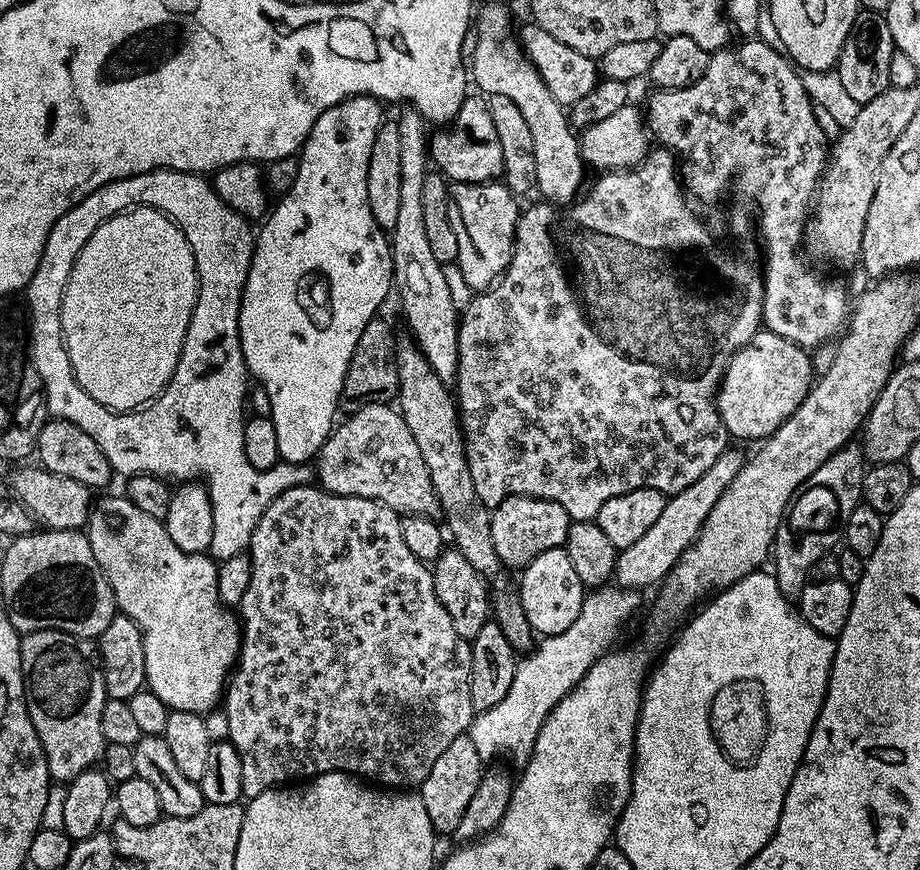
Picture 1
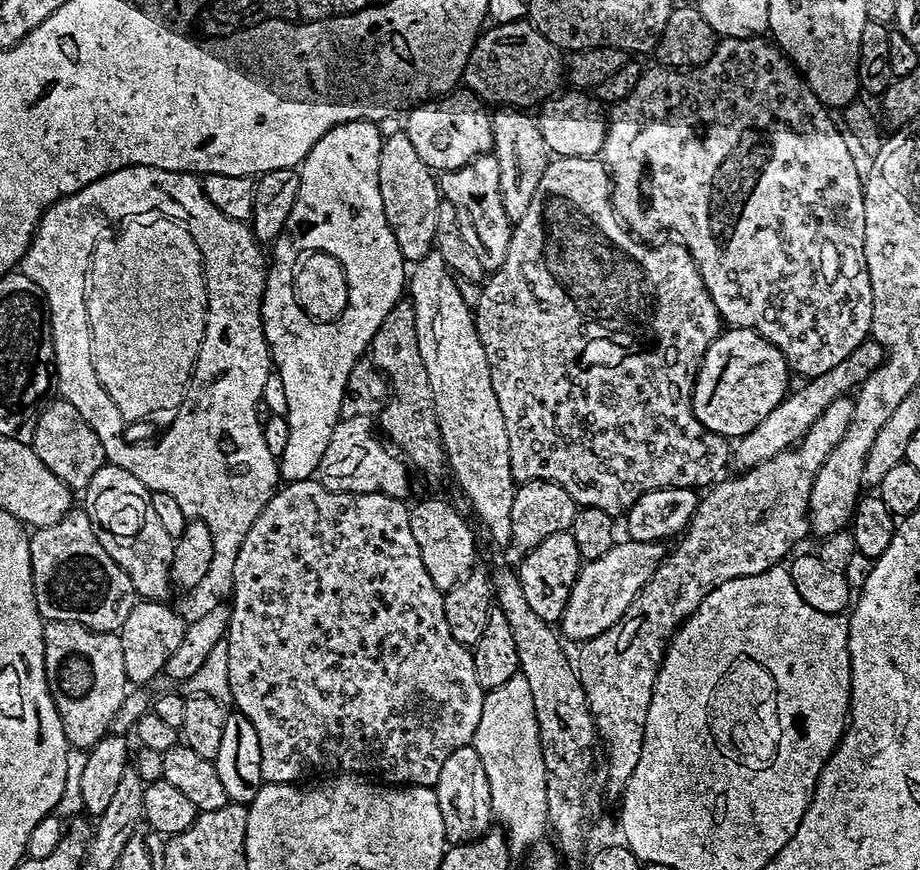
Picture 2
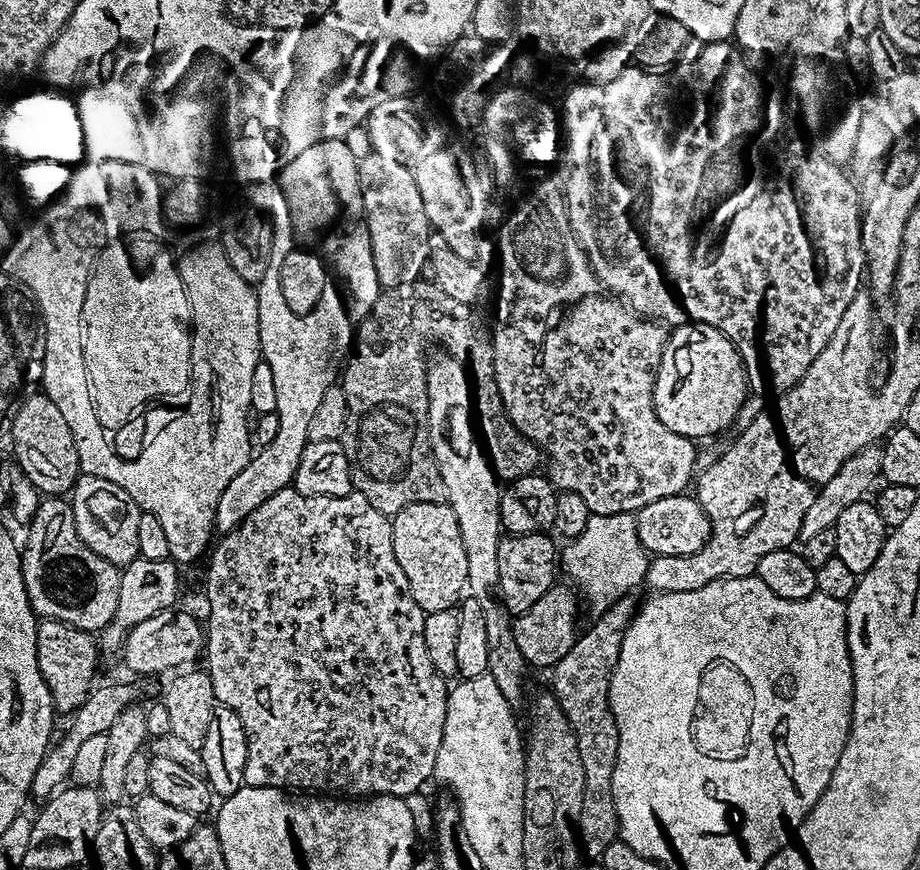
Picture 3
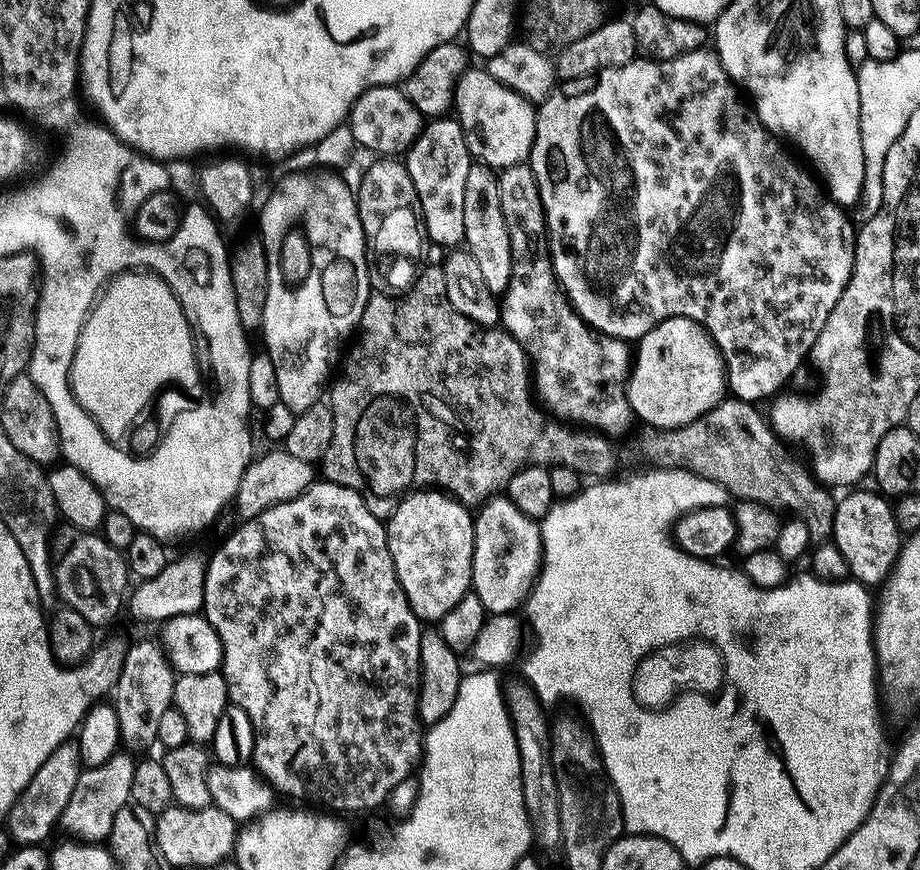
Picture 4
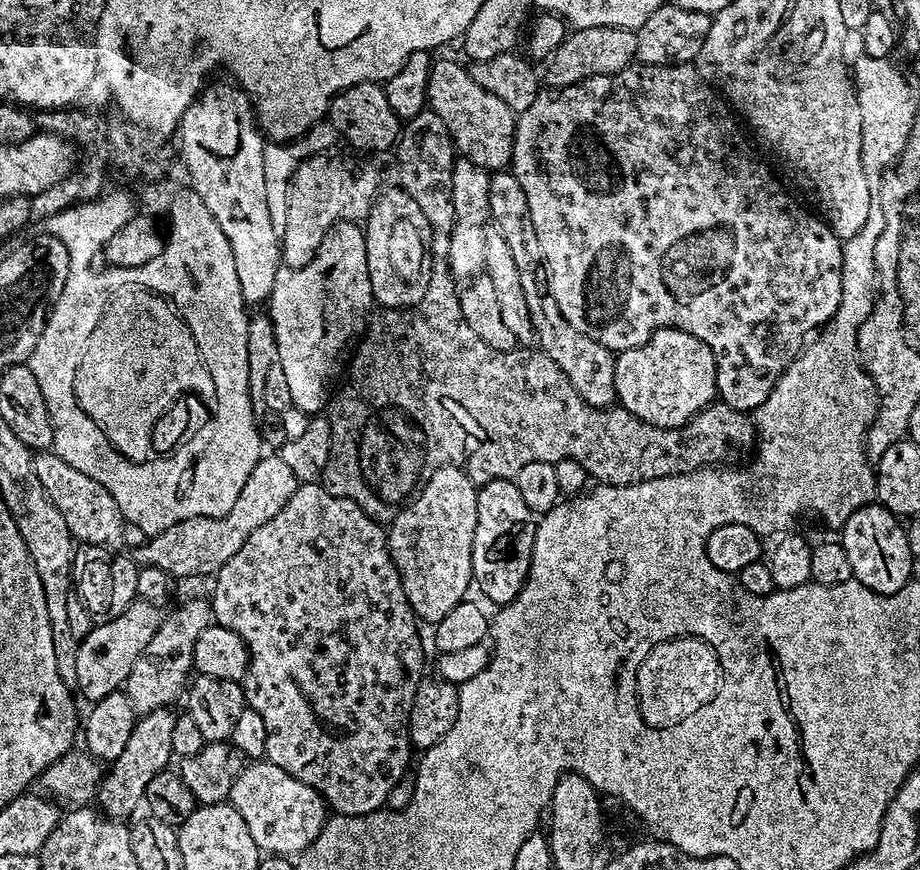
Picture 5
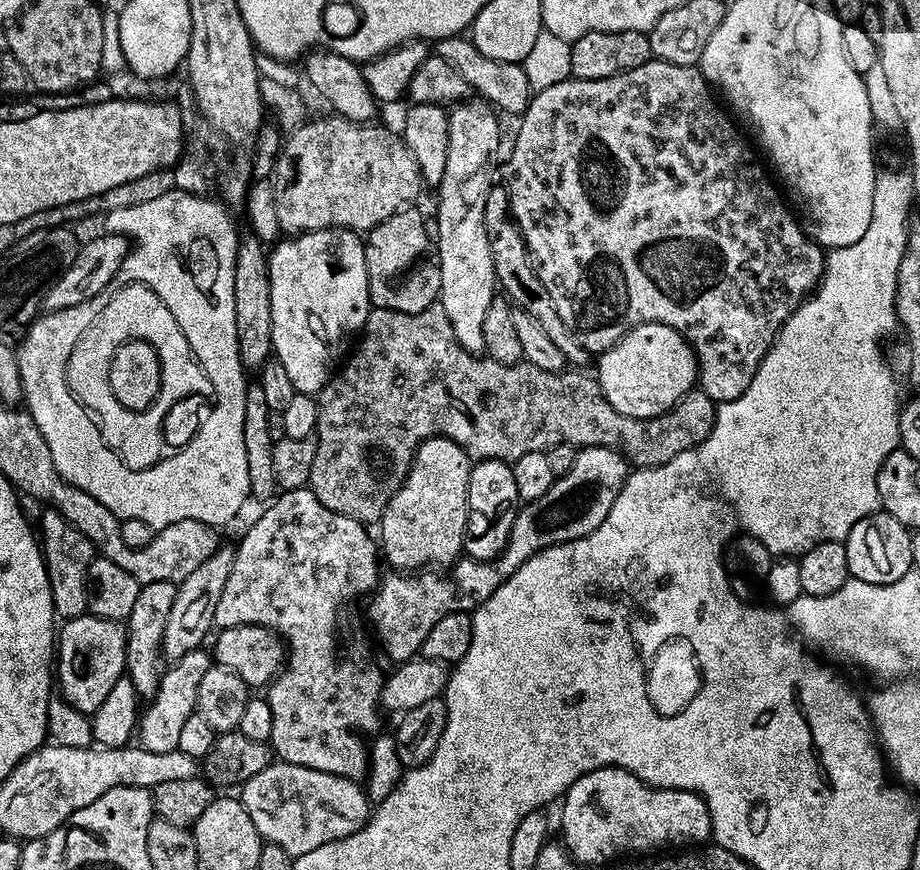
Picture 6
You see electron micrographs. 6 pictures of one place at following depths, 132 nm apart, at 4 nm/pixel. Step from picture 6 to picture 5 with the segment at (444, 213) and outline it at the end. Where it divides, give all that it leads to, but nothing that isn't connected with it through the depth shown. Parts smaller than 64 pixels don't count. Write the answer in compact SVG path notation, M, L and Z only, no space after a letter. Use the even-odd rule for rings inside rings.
M460 158L456 161L452 179L452 201L456 221L452 223L450 235L447 237L449 240L446 264L452 275L460 282L477 275L484 266L484 229L490 218L488 210L489 175L489 169L483 168L469 158Z

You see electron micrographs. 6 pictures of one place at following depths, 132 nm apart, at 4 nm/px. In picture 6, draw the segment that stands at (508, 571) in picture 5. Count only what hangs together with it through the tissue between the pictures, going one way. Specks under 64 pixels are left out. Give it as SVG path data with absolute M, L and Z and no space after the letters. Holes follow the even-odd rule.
M481 460L473 463L468 479L468 533L464 535L464 552L474 560L495 560L508 544L514 518L521 507L509 461Z

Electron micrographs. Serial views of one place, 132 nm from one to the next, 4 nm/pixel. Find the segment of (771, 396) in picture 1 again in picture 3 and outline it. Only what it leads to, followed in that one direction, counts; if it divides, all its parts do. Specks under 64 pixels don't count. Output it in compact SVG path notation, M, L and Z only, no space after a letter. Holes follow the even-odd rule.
M695 322L677 323L664 341L664 353L660 355L660 364L656 370L656 381L652 391L652 405L662 422L678 434L689 438L712 436L732 424L732 419L740 412L744 404L744 395L749 395L748 378L744 375L744 363L735 344L722 335L717 328L709 324Z

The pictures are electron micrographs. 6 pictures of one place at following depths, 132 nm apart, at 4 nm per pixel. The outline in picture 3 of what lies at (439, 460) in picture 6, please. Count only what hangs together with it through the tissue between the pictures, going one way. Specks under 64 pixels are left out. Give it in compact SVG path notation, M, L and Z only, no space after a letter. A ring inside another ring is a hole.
M418 502L391 517L391 522L394 558L398 558L402 574L406 574L408 589L416 605L425 614L456 608L461 599L460 591L468 587L468 578L466 546L454 510L448 503Z

